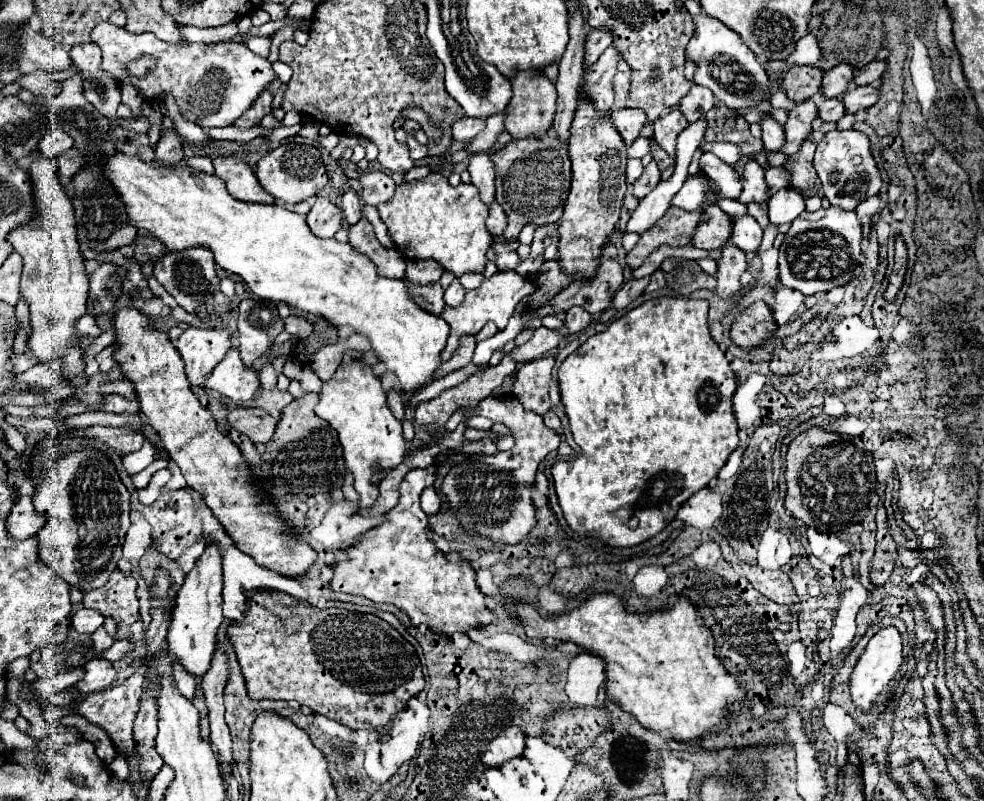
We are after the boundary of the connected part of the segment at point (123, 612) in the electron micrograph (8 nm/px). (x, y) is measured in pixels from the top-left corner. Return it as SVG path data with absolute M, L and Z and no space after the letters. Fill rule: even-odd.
M116 569L108 579L104 589L94 589L92 593L84 593L84 607L98 609L102 615L110 615L116 619L116 625L132 625L140 619L138 613L138 597L136 597L136 579L124 575Z

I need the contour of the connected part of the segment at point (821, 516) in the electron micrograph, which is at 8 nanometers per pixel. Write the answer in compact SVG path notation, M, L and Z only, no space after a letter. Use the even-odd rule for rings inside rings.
M810 427L808 431L792 439L792 443L788 445L786 481L788 481L788 493L784 497L784 507L796 519L800 519L804 525L814 527L822 533L842 533L850 525L862 523L864 513L868 511L868 503L876 491L874 457L872 453L866 451L860 437L850 437L834 431L824 431L820 427Z

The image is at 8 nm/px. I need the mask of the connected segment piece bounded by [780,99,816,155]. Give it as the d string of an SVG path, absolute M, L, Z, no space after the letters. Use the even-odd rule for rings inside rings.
M802 101L796 103L794 109L788 113L788 121L784 123L784 135L786 141L780 149L780 153L784 155L792 155L796 153L796 149L800 149L800 143L808 139L808 135L812 133L812 121L816 119L816 105L814 101Z

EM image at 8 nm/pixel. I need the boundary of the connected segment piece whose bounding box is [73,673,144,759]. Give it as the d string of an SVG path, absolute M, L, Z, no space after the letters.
M134 673L122 685L116 685L110 691L94 692L86 695L86 697L82 697L73 708L75 713L80 713L82 717L86 717L88 721L92 721L94 725L102 727L108 733L108 737L112 739L112 743L116 747L116 753L120 757L124 757L124 759L130 759L132 757L132 749L134 749L132 725L134 725L134 719L136 719L138 709L140 709L142 685L144 685L144 677L140 673Z

